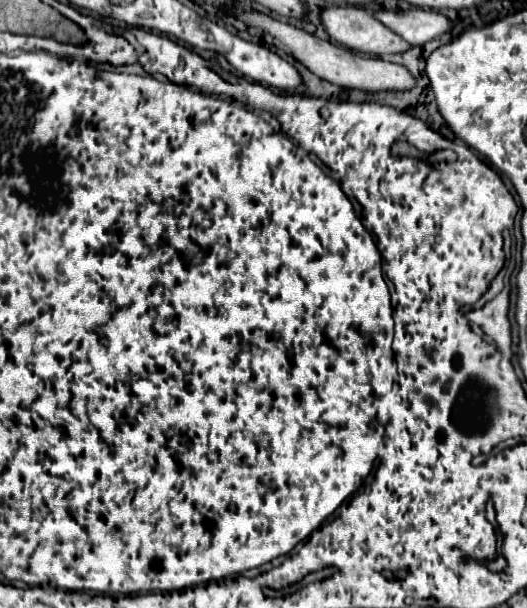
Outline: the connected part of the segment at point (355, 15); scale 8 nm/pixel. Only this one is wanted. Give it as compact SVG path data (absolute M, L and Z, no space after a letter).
M333 6L333 8L325 8L321 14L323 26L327 30L327 34L343 44L345 48L357 50L361 54L371 54L371 56L385 56L385 54L401 54L405 50L409 50L411 46L401 40L401 36L393 34L389 28L385 28L385 24L381 24L371 12L367 12L365 8L359 6Z

